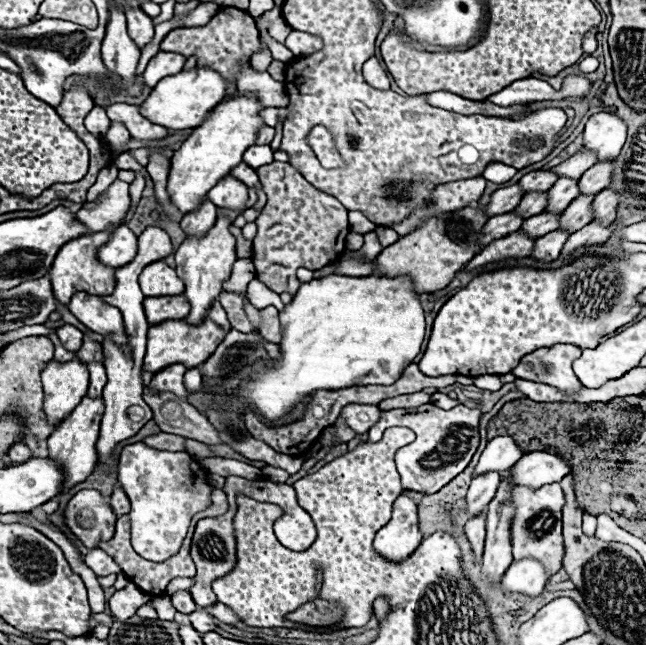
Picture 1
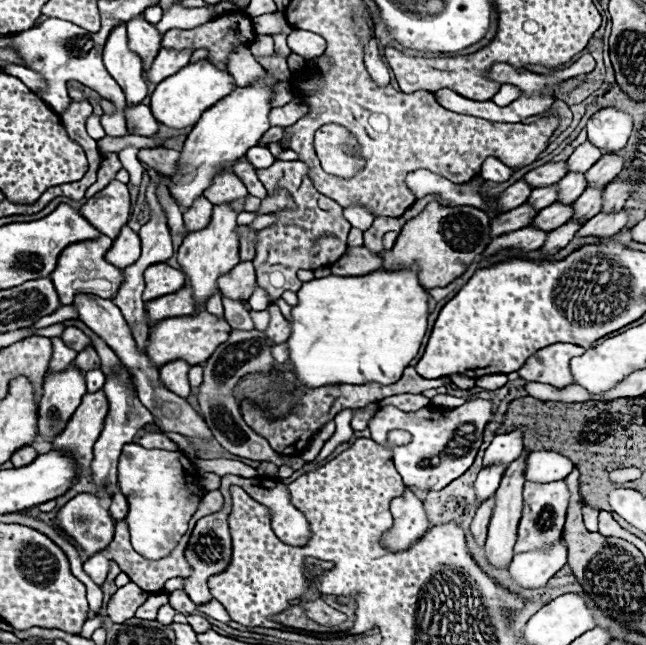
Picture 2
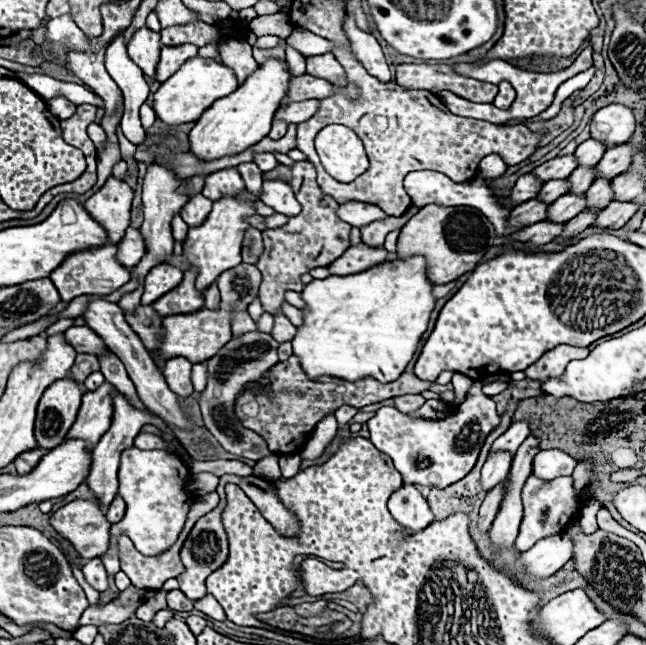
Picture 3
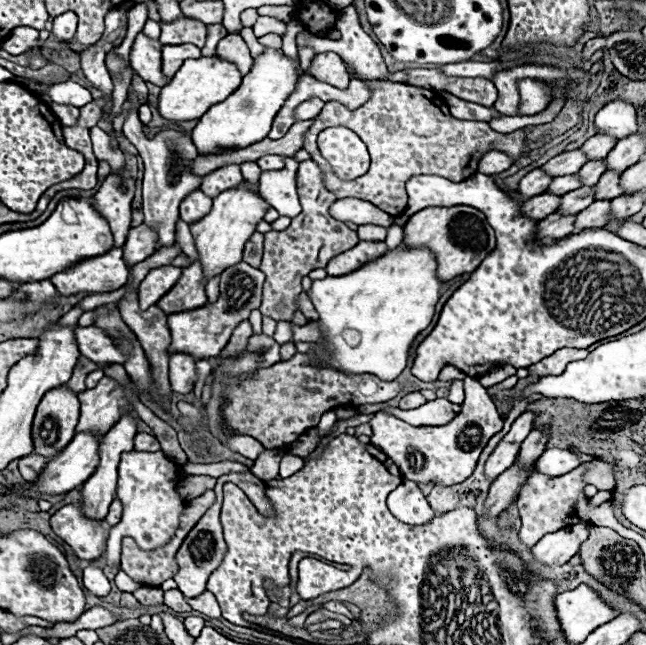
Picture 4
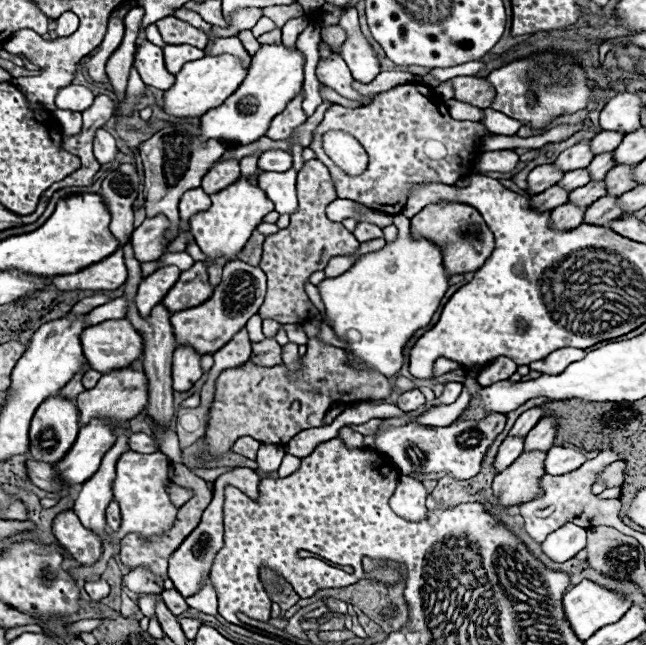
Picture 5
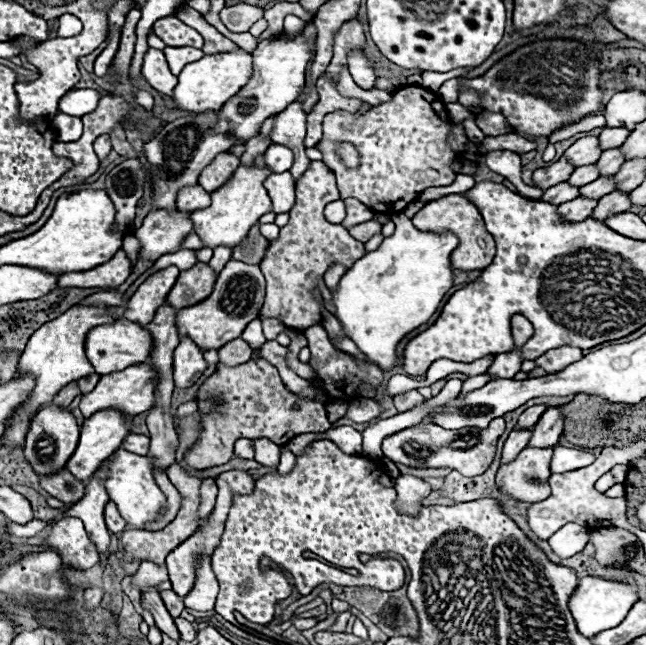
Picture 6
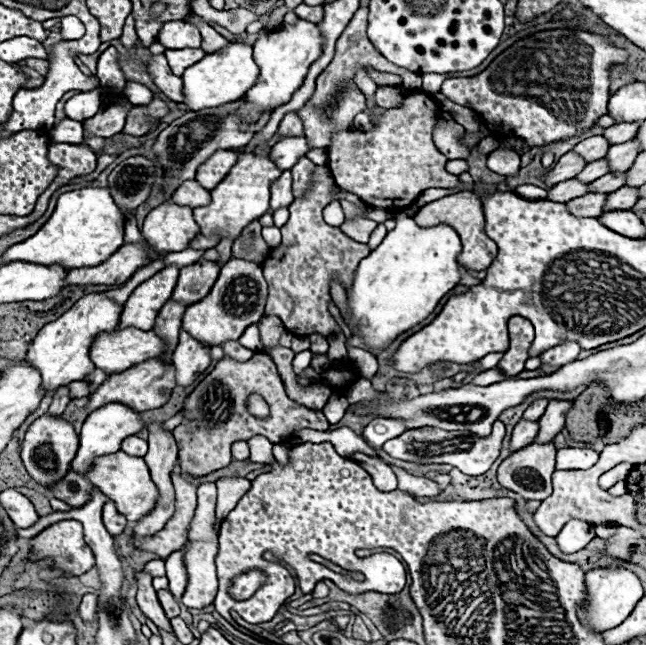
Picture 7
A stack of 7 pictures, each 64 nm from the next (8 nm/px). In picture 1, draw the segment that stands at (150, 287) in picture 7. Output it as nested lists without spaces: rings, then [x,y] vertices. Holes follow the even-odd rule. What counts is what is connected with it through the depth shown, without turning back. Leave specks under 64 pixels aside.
[[[152,262],[142,270],[138,280],[144,296],[178,296],[184,292],[182,280],[166,262]]]

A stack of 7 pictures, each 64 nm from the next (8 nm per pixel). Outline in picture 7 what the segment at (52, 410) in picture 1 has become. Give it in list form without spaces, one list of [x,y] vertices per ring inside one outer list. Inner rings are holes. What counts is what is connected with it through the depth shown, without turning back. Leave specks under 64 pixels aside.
[[[44,414],[44,416],[36,418],[26,432],[26,438],[22,444],[22,460],[24,460],[26,470],[38,484],[50,486],[50,484],[62,480],[62,476],[70,470],[70,462],[72,462],[76,450],[78,450],[78,434],[76,434],[74,426],[60,416]]]

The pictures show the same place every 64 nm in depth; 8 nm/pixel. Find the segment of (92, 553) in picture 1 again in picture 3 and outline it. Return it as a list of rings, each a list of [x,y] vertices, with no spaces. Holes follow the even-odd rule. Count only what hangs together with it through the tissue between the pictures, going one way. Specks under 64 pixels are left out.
[[[92,558],[86,566],[82,566],[82,572],[84,572],[86,580],[88,580],[98,592],[104,592],[104,590],[106,590],[108,580],[106,580],[106,570],[104,570],[104,564],[102,564],[102,558]]]

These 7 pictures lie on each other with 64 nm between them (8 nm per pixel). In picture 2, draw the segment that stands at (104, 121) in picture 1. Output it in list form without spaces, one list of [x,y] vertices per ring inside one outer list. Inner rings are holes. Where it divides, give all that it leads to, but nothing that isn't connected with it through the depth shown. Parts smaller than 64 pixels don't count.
[[[92,114],[88,120],[86,120],[86,128],[88,128],[88,134],[94,138],[94,140],[100,140],[100,138],[104,138],[106,134],[104,134],[104,128],[102,128],[102,116],[96,116],[96,114]]]

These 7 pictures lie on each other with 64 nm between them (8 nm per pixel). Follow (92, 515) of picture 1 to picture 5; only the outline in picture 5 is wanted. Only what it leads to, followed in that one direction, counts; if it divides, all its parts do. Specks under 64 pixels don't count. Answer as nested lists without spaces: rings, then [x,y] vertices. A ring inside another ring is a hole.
[[[62,510],[54,518],[52,528],[54,528],[54,536],[58,538],[58,542],[80,564],[90,566],[100,558],[102,538],[96,532],[84,528],[78,516],[74,514],[74,510]]]

